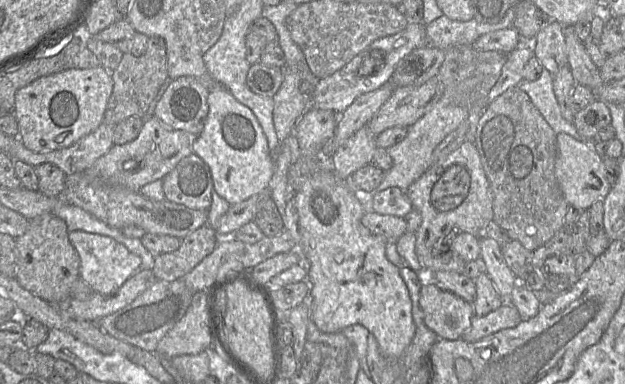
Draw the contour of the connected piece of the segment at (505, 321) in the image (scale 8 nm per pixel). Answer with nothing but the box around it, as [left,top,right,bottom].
[462,302,522,342]

